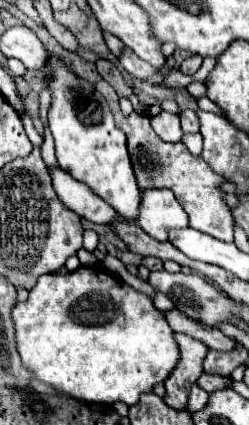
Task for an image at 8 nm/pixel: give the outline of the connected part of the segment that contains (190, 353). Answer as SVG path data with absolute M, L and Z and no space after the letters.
M173 334L175 342L179 344L179 362L165 380L167 394L163 396L165 404L173 408L185 408L189 386L197 380L197 376L203 372L203 358L207 354L207 346L201 344L195 338L189 338L185 334Z

